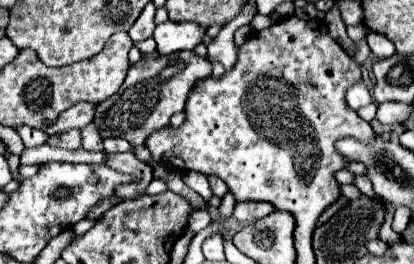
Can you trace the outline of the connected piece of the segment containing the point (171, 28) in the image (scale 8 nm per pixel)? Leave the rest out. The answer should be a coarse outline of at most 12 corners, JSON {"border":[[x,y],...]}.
{"border":[[165,21],[153,39],[161,55],[195,49],[207,27]]}

